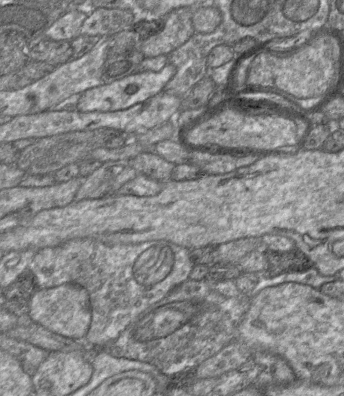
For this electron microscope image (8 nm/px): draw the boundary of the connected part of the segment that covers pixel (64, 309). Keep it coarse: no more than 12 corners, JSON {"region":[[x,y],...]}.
{"region":[[67,283],[37,289],[29,317],[46,329],[84,340],[89,294]]}

